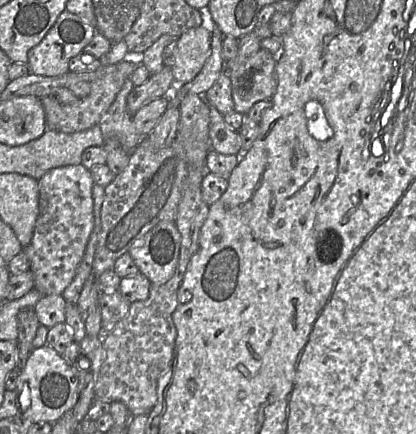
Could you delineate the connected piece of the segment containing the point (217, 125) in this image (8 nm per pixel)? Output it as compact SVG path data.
M212 105L210 107L210 140L212 149L222 154L241 154L242 143L238 131L231 128L224 116Z

